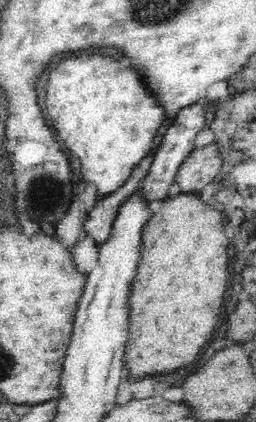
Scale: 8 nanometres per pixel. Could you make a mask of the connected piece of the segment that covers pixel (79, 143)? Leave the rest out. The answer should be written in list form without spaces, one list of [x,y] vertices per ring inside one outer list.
[[[82,55],[82,57],[72,57],[56,65],[50,73],[50,81],[46,85],[46,109],[48,117],[52,119],[52,125],[58,133],[58,137],[64,139],[66,147],[74,153],[72,161],[80,159],[81,181],[92,183],[98,193],[97,201],[102,201],[110,193],[120,187],[132,171],[134,165],[138,165],[140,160],[150,151],[155,132],[162,126],[162,109],[156,106],[156,102],[146,94],[142,93],[140,78],[134,69],[124,69],[120,71],[118,65],[102,55]]]

